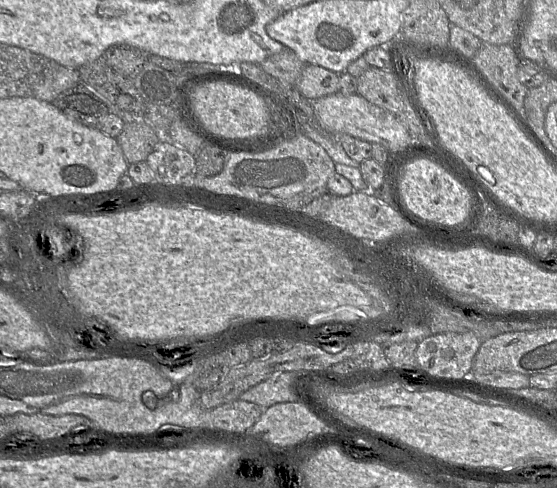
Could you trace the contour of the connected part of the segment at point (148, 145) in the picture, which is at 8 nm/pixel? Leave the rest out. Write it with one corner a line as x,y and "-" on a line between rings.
125,123
116,139
128,164
145,162
159,144
156,132
147,123

